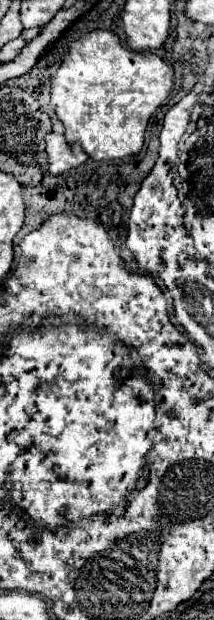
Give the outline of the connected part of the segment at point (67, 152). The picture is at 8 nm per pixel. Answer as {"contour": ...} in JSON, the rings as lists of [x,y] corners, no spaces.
{"contour":[[[47,133],[45,143],[47,143],[47,157],[49,157],[49,173],[53,177],[69,169],[75,169],[89,159],[81,147],[71,147],[63,135]]]}

